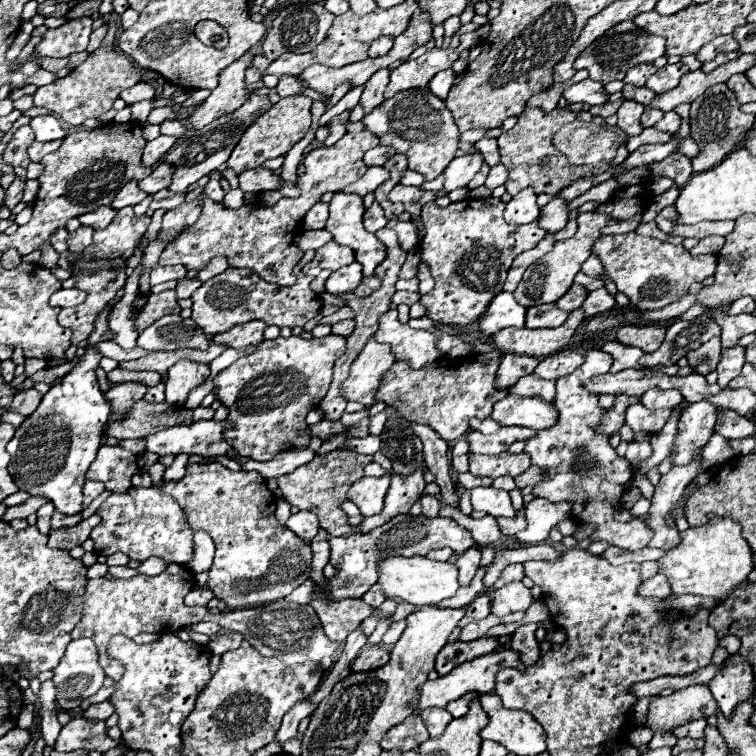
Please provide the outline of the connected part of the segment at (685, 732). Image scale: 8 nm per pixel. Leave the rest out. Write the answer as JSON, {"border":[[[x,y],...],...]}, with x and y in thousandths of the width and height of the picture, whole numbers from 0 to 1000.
{"border":[[[926,950],[926,952],[915,952],[915,955],[907,955],[902,960],[894,960],[892,971],[894,976],[899,974],[913,974],[913,976],[929,976],[931,974],[931,963],[934,963],[934,950]]]}

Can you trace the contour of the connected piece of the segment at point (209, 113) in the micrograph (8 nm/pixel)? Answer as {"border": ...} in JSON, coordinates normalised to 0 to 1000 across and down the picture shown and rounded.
{"border":[[[328,69],[328,71],[323,71],[323,77],[315,77],[312,82],[307,82],[307,87],[299,87],[291,95],[288,116],[280,119],[280,124],[265,140],[259,140],[251,151],[251,161],[257,169],[270,169],[283,156],[291,156],[294,151],[310,148],[333,124],[362,127],[362,119],[357,122],[354,116],[328,116],[325,114],[323,98],[333,87],[333,77],[336,74]]]}

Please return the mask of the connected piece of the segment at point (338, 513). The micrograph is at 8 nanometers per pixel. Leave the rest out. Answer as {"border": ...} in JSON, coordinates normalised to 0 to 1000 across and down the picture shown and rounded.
{"border":[[[439,595],[429,603],[415,603],[413,611],[392,619],[384,627],[368,630],[368,646],[373,648],[373,656],[386,667],[394,669],[397,675],[407,675],[407,677],[418,677],[423,696],[429,701],[434,701],[439,709],[450,709],[450,706],[463,706],[466,701],[458,701],[460,696],[460,685],[452,677],[450,667],[458,661],[458,651],[460,646],[476,635],[481,630],[481,616],[492,611],[492,603],[481,603],[481,601],[471,601],[471,598],[460,598],[460,595]]]}

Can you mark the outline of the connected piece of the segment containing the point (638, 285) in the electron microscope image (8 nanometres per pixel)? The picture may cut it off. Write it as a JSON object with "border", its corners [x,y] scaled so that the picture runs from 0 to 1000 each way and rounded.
{"border":[[[841,307],[831,310],[810,310],[794,312],[783,325],[783,333],[794,339],[804,365],[812,370],[817,386],[833,394],[833,405],[854,413],[873,410],[889,399],[897,399],[905,389],[910,389],[913,376],[929,373],[942,365],[947,357],[947,339],[913,339],[905,325],[894,325],[886,320],[876,320],[870,315],[847,312]]]}

